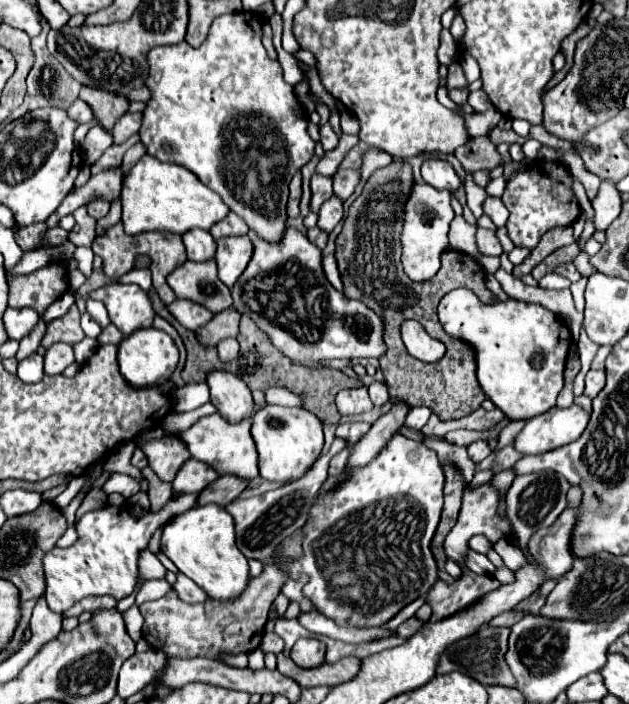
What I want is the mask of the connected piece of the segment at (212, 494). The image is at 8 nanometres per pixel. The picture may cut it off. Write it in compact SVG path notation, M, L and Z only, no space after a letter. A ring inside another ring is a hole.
M222 476L220 480L216 480L214 484L210 484L210 488L204 488L200 492L200 500L198 506L202 504L218 504L218 506L226 506L232 500L236 500L248 486L248 480L238 478L238 476Z

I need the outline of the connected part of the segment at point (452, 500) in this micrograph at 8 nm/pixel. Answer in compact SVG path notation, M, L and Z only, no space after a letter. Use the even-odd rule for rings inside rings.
M446 466L444 468L446 474L446 488L444 488L444 510L442 510L442 520L438 526L438 532L434 536L434 556L438 556L438 564L440 568L444 568L448 556L444 552L444 538L446 534L454 528L458 512L460 512L460 504L462 504L462 492L466 488L464 478L460 476L460 472L454 466Z

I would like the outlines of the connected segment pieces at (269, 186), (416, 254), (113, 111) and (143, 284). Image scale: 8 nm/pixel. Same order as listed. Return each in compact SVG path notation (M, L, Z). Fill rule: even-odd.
M236 12L218 16L208 32L208 38L200 48L192 48L186 42L178 46L156 46L148 52L148 78L144 80L150 90L150 100L142 112L140 140L148 148L148 154L154 154L162 162L172 162L188 168L198 176L202 184L212 188L226 206L236 212L250 230L258 232L264 240L278 242L284 224L286 224L286 202L288 202L288 184L292 176L310 162L314 156L314 140L308 136L308 114L298 102L294 88L284 82L282 66L278 60L270 60L260 38L262 38L262 20L252 12ZM242 116L266 116L274 124L274 136L280 138L280 144L270 144L270 148L254 146L254 160L242 160L248 156L248 146L238 144L236 126Z
M414 184L412 192L404 204L404 228L400 234L402 244L402 268L406 276L414 282L426 282L440 270L440 254L448 246L448 228L454 218L450 206L452 194L448 190L436 190L428 184ZM416 224L416 228L414 228Z
M82 86L80 98L86 104L90 104L90 108L94 110L94 116L100 118L100 122L106 130L112 130L114 122L128 110L128 102L124 100L124 96L118 96L118 94L106 92L106 90Z
M136 268L134 272L128 272L126 276L122 276L118 282L130 282L130 284L136 284L140 286L144 292L148 292L152 288L152 282L150 282L150 272L146 268Z

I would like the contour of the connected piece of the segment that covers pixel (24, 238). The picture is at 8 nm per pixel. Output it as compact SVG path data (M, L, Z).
M42 222L42 224L32 224L32 226L22 226L14 238L24 252L30 252L30 250L36 250L38 246L42 246L44 234L46 234L46 224Z

